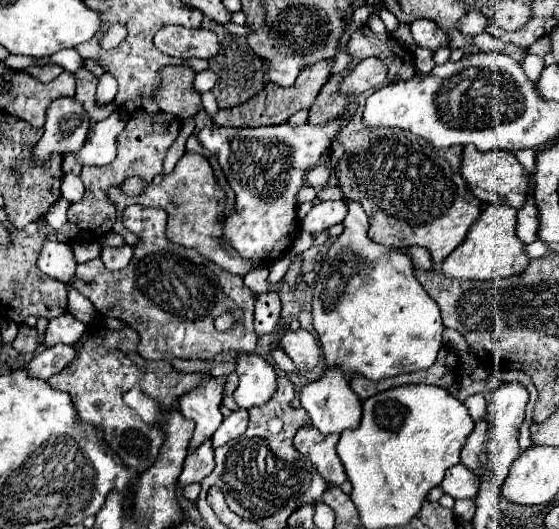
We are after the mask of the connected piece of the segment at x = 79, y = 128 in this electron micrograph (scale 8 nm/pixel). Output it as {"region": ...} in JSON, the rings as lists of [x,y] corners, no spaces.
{"region":[[[60,97],[52,101],[46,113],[44,135],[34,145],[26,163],[48,165],[52,155],[60,155],[64,159],[70,153],[78,153],[84,145],[88,129],[90,119],[74,97]]]}

